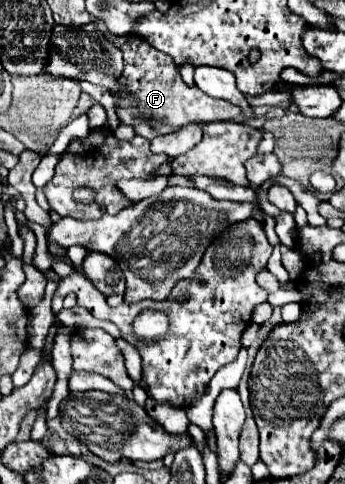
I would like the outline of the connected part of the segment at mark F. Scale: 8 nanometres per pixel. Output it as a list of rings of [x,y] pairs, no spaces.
[[[136,34],[130,36],[112,36],[112,42],[116,48],[124,54],[124,72],[118,78],[120,90],[116,92],[116,116],[120,124],[142,124],[148,122],[152,126],[170,126],[170,128],[182,128],[190,122],[214,122],[214,120],[238,120],[244,122],[246,116],[242,110],[222,98],[212,98],[204,94],[196,84],[188,86],[174,60],[166,56],[164,52],[150,46],[146,40],[140,40]]]

